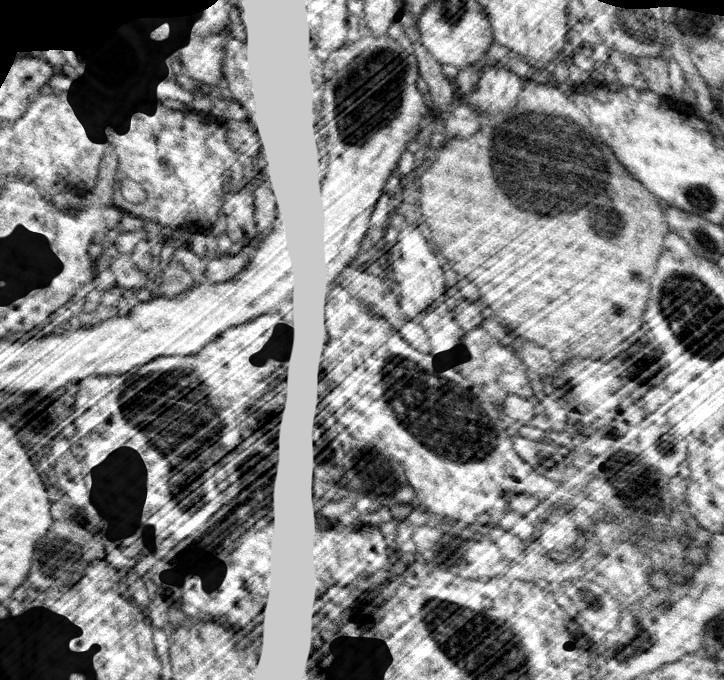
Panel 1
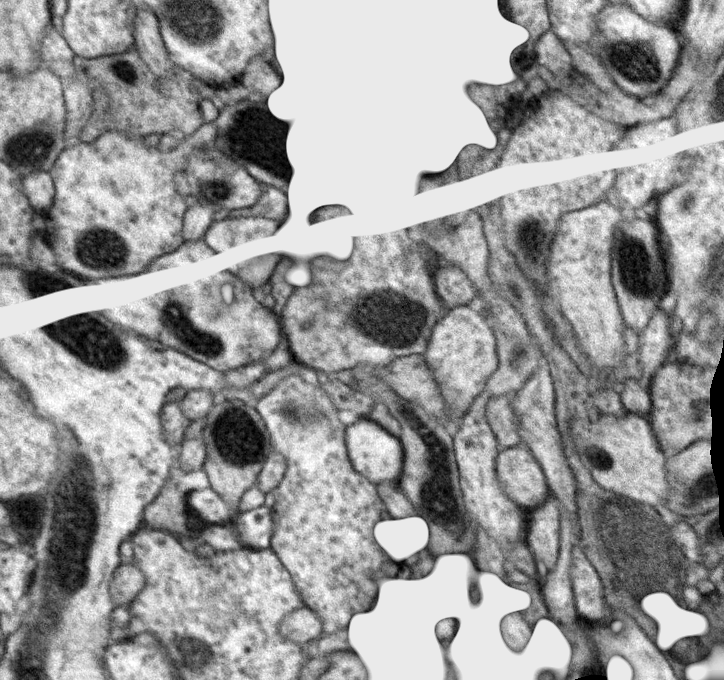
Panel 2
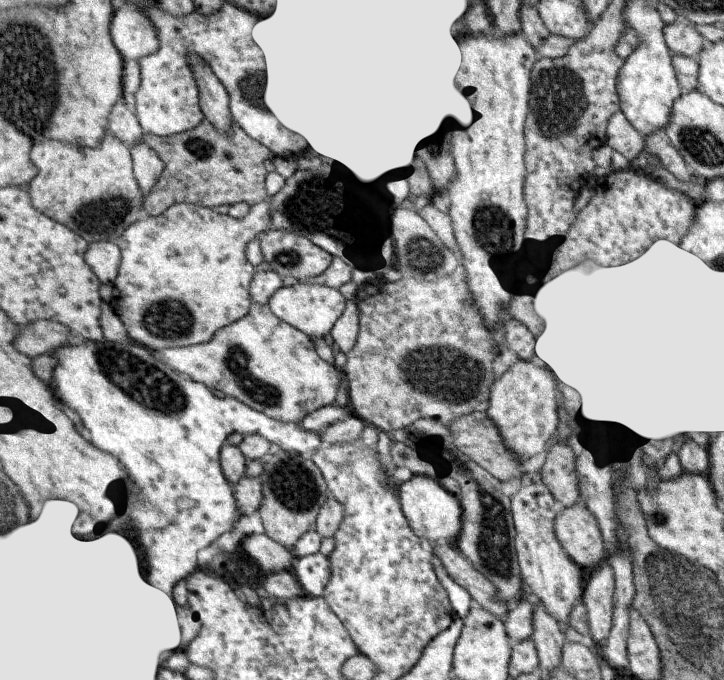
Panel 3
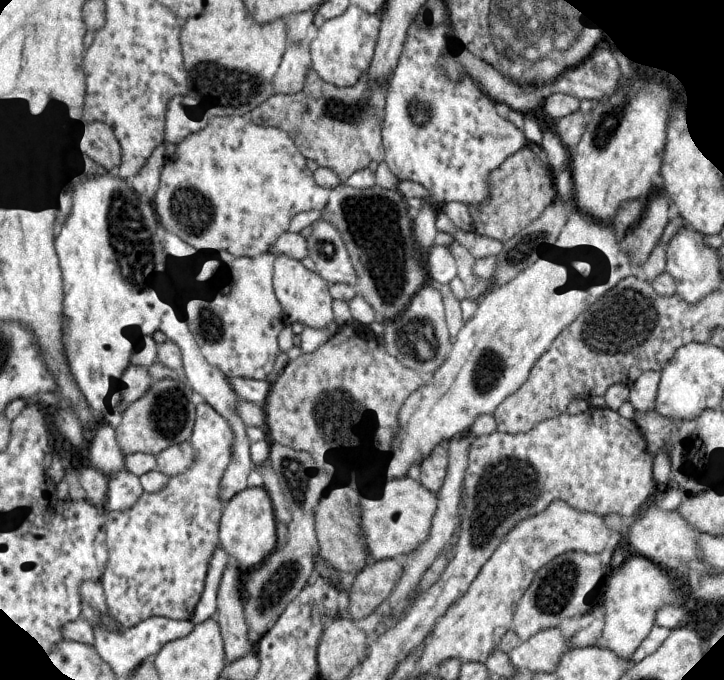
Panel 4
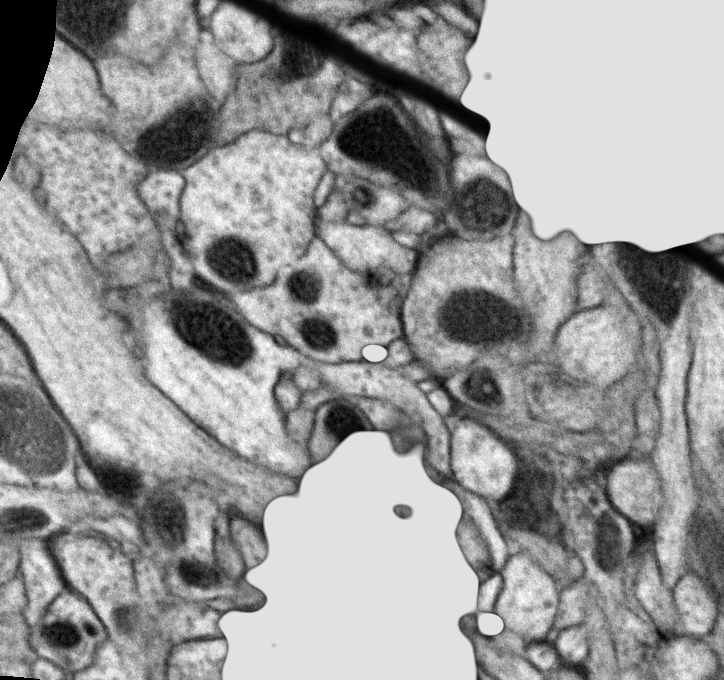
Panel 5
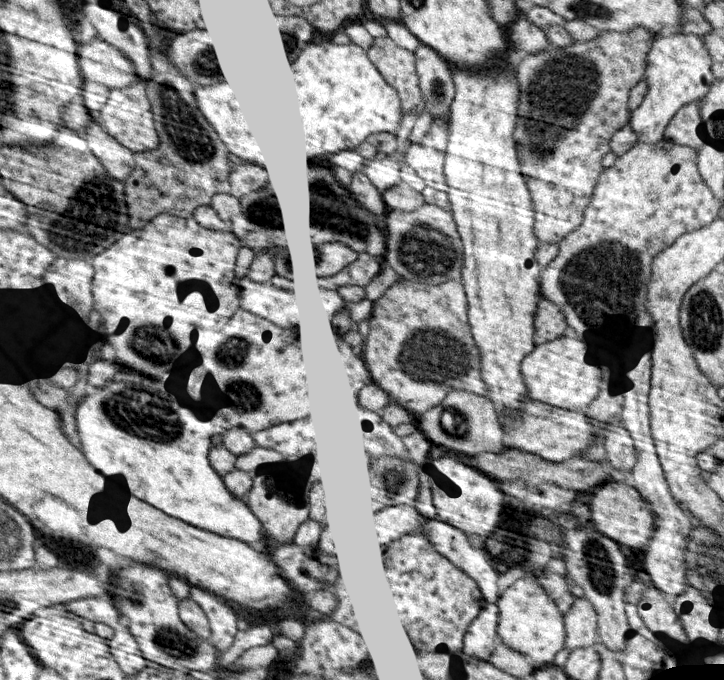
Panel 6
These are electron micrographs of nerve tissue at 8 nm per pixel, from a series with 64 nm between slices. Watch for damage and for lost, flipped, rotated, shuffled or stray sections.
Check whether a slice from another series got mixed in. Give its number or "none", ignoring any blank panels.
1

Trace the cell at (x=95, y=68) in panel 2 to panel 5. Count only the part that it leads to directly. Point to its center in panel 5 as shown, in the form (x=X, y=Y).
(x=297, y=82)

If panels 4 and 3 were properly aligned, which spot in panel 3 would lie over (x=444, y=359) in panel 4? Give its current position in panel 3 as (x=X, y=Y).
(x=456, y=253)

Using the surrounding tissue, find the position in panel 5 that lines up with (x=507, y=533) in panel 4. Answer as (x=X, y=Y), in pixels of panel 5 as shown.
(x=684, y=282)

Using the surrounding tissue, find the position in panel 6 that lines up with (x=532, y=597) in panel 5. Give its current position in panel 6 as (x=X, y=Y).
(x=533, y=626)

